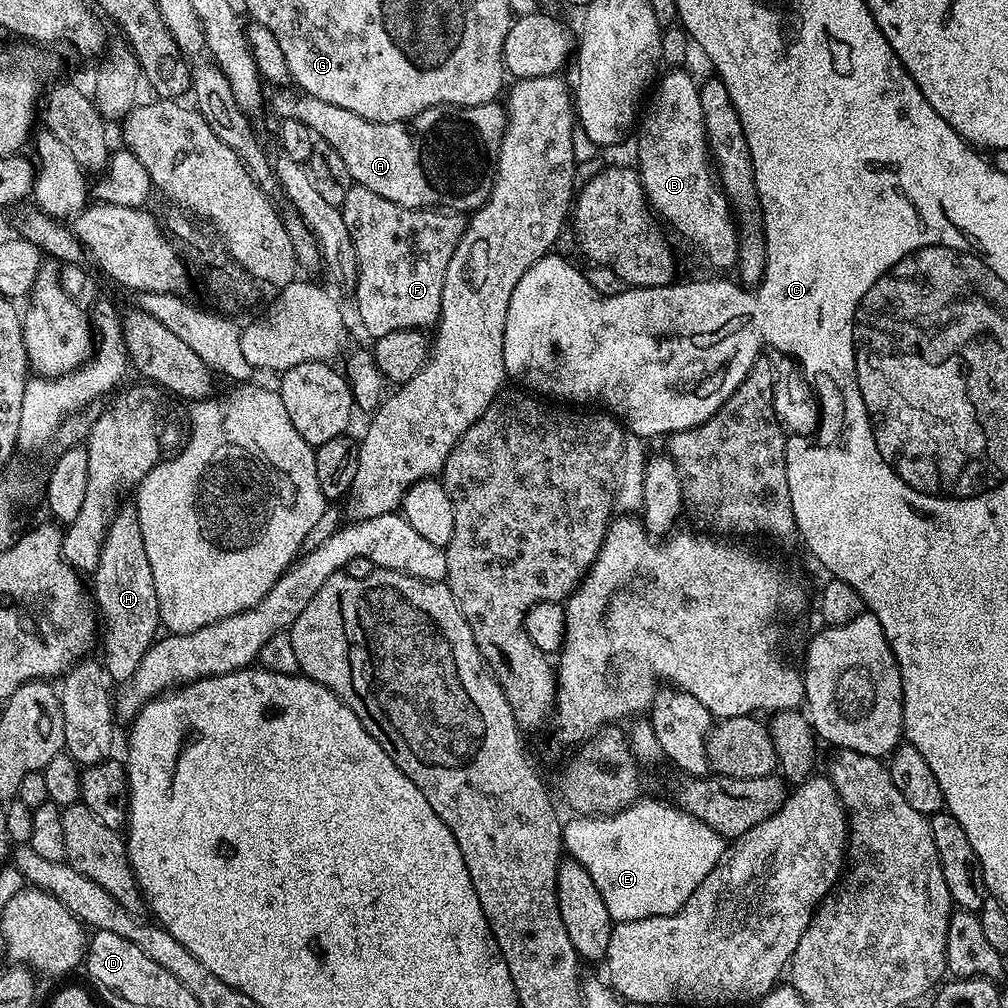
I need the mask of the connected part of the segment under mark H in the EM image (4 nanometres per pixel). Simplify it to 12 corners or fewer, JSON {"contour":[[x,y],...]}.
{"contour":[[121,503],[90,592],[107,679],[138,670],[162,628],[135,503]]}

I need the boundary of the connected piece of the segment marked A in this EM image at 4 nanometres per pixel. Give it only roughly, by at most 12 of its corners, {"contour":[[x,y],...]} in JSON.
{"contour":[[288,86],[280,120],[334,146],[353,185],[471,214],[496,176],[500,102],[374,122]]}

